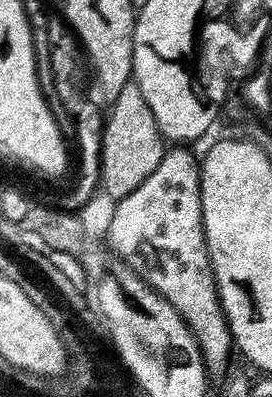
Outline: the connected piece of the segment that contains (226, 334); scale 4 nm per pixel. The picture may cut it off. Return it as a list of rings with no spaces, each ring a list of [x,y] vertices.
[[[183,144],[176,145],[174,148],[167,148],[163,151],[163,158],[160,163],[157,164],[157,168],[153,172],[149,173],[149,176],[145,177],[145,180],[138,184],[137,188],[133,189],[133,192],[129,192],[127,196],[116,201],[114,203],[115,211],[111,214],[111,219],[107,222],[107,242],[111,245],[111,254],[114,257],[120,258],[123,262],[127,262],[129,268],[134,270],[140,279],[148,287],[154,289],[160,296],[164,297],[181,315],[184,322],[187,323],[187,327],[191,329],[192,334],[195,335],[196,342],[199,343],[199,350],[203,354],[204,363],[212,375],[228,373],[227,361],[231,358],[231,352],[233,354],[233,343],[231,339],[230,328],[227,324],[227,318],[223,314],[222,304],[219,299],[219,291],[216,289],[214,268],[211,266],[210,253],[207,250],[206,232],[203,227],[203,197],[201,196],[201,184],[199,183],[199,176],[201,173],[201,162],[198,157],[194,158],[190,154],[188,147]]]

